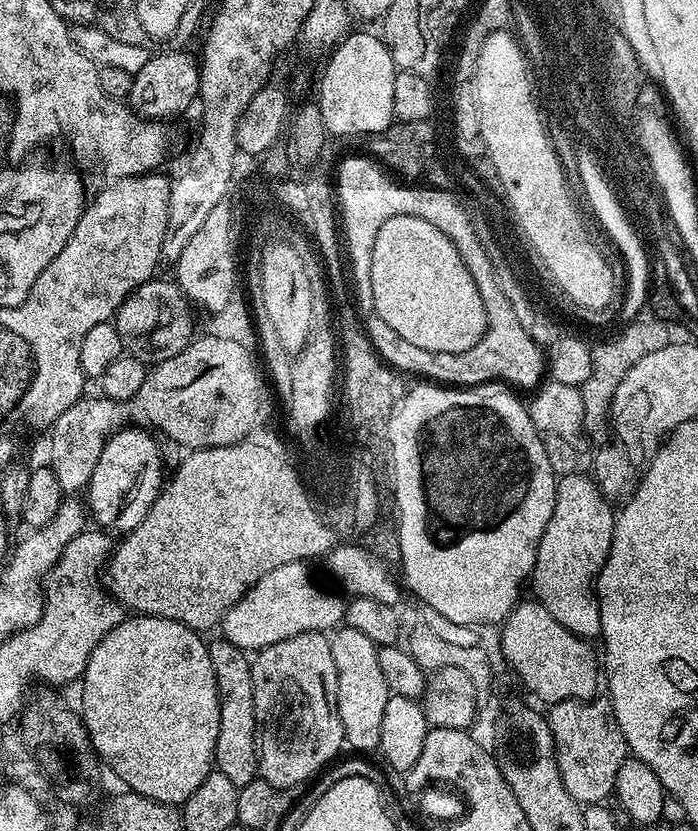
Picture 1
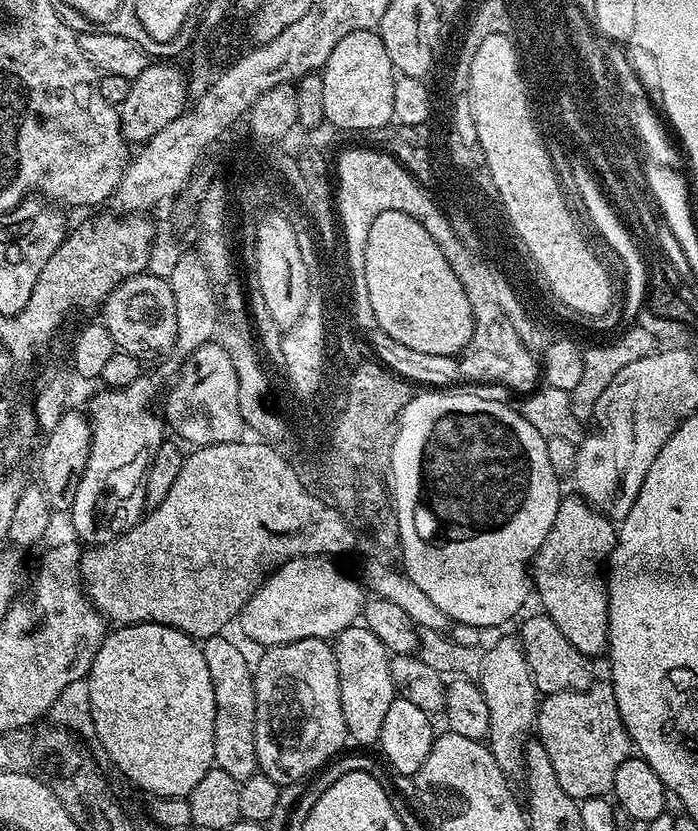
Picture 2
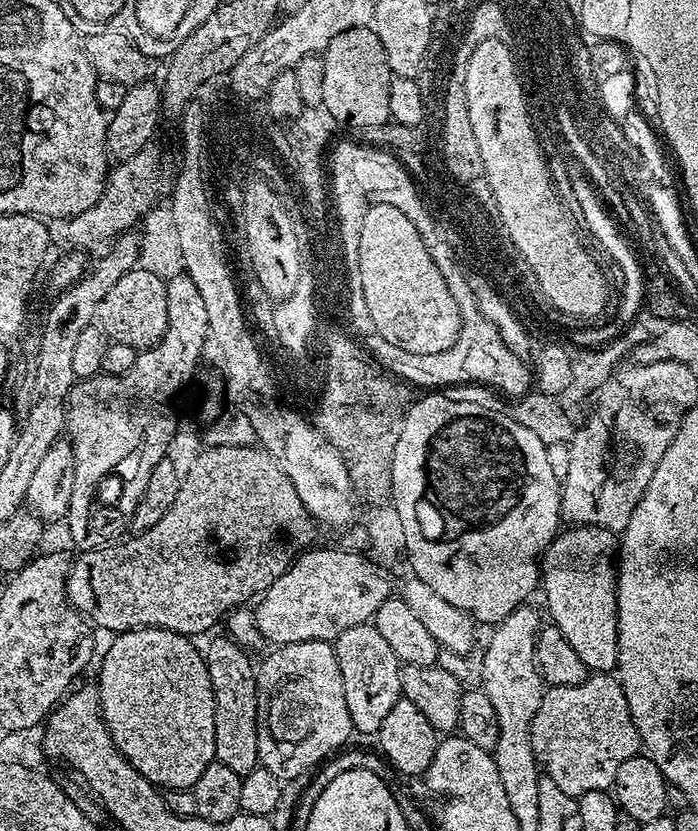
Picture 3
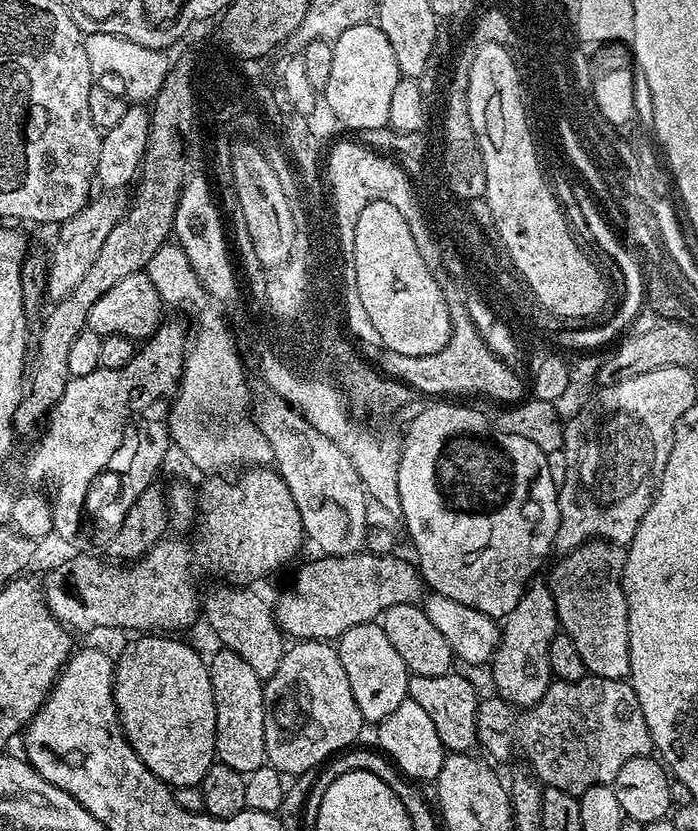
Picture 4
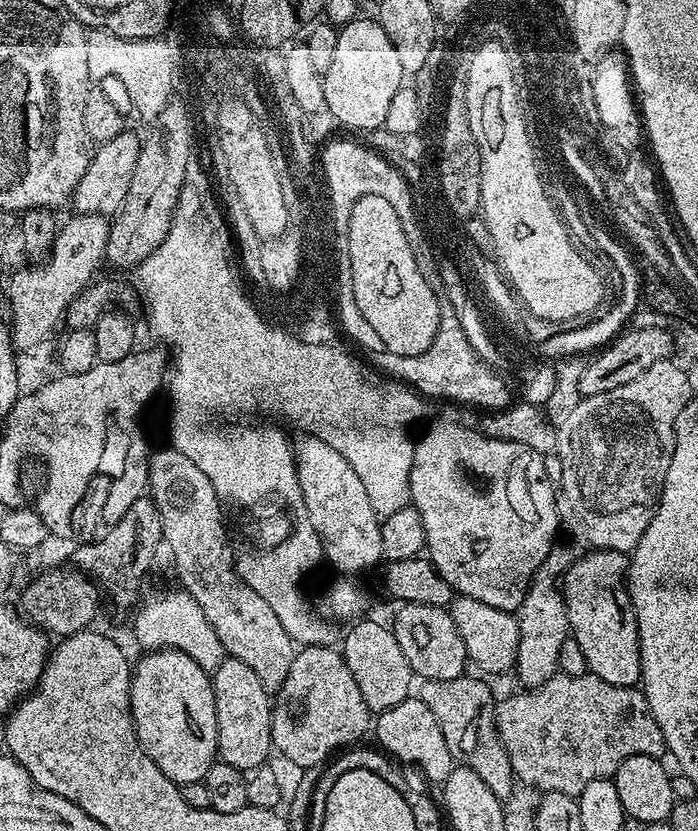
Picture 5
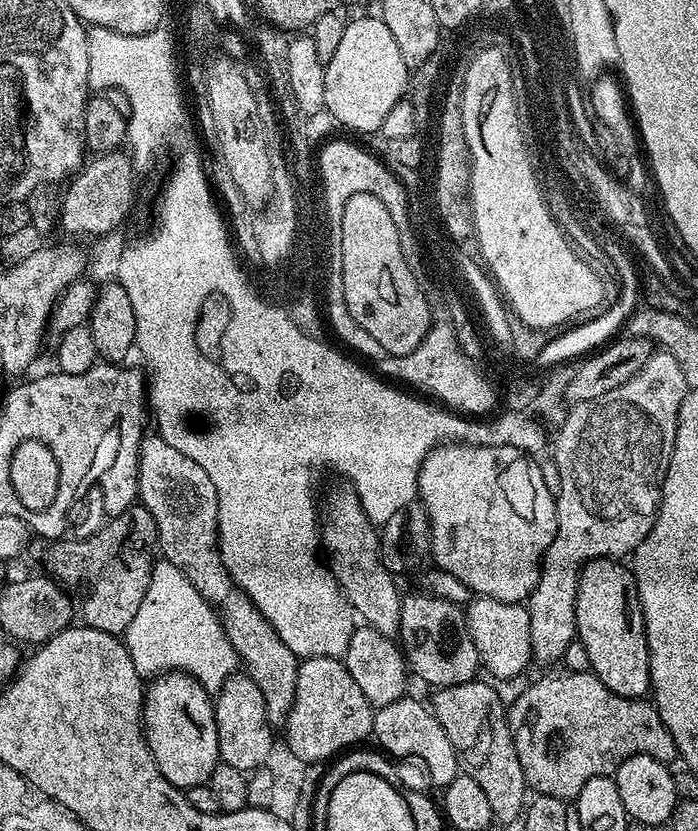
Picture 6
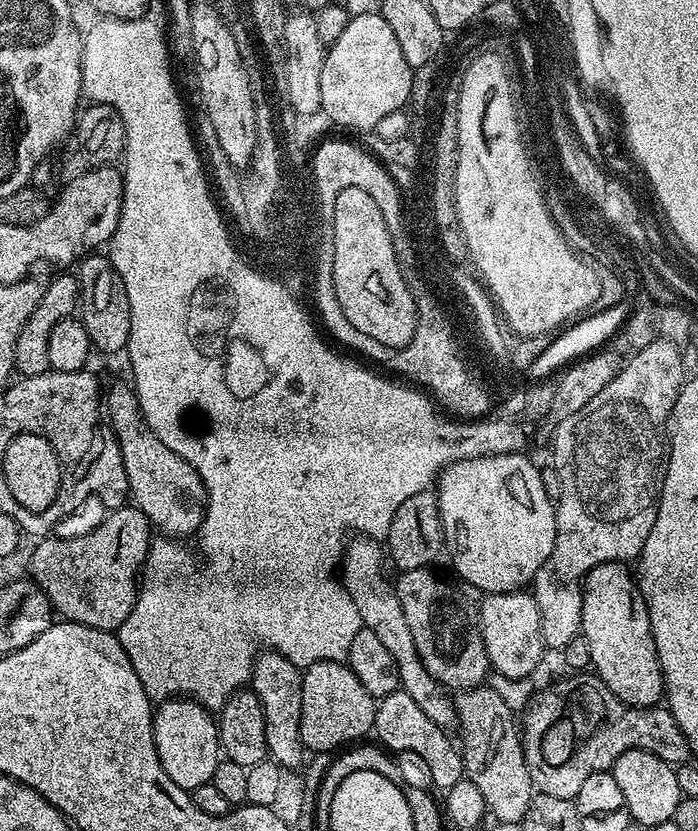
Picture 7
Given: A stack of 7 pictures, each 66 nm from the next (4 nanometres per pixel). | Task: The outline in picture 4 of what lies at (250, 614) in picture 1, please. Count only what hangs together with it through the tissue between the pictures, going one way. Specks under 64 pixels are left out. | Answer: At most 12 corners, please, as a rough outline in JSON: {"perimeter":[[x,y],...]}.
{"perimeter":[[321,555],[275,601],[285,637],[339,641],[419,603],[415,563]]}

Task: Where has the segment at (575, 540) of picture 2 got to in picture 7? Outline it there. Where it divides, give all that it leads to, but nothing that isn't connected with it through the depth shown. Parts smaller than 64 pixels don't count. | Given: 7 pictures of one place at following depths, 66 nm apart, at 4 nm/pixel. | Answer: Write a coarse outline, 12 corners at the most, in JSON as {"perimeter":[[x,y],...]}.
{"perimeter":[[627,563],[584,579],[580,630],[599,683],[655,708],[664,679]]}

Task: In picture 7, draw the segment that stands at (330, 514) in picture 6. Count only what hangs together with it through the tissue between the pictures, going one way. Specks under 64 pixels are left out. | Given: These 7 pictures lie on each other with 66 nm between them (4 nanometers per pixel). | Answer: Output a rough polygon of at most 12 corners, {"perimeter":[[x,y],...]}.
{"perimeter":[[349,539],[344,588],[394,657],[400,688],[442,729],[455,699],[422,666],[375,539]]}

